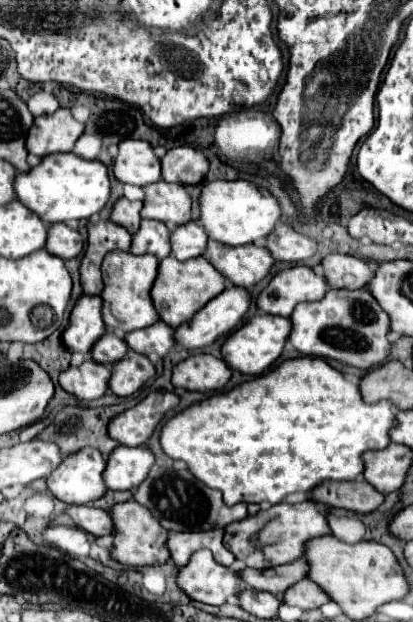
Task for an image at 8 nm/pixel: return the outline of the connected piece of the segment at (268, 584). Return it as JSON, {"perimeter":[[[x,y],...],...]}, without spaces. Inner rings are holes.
{"perimeter":[[[304,559],[292,561],[288,565],[278,565],[272,569],[242,569],[240,579],[244,585],[250,585],[256,591],[268,591],[272,595],[282,597],[284,589],[304,579],[308,573],[308,563]]]}

